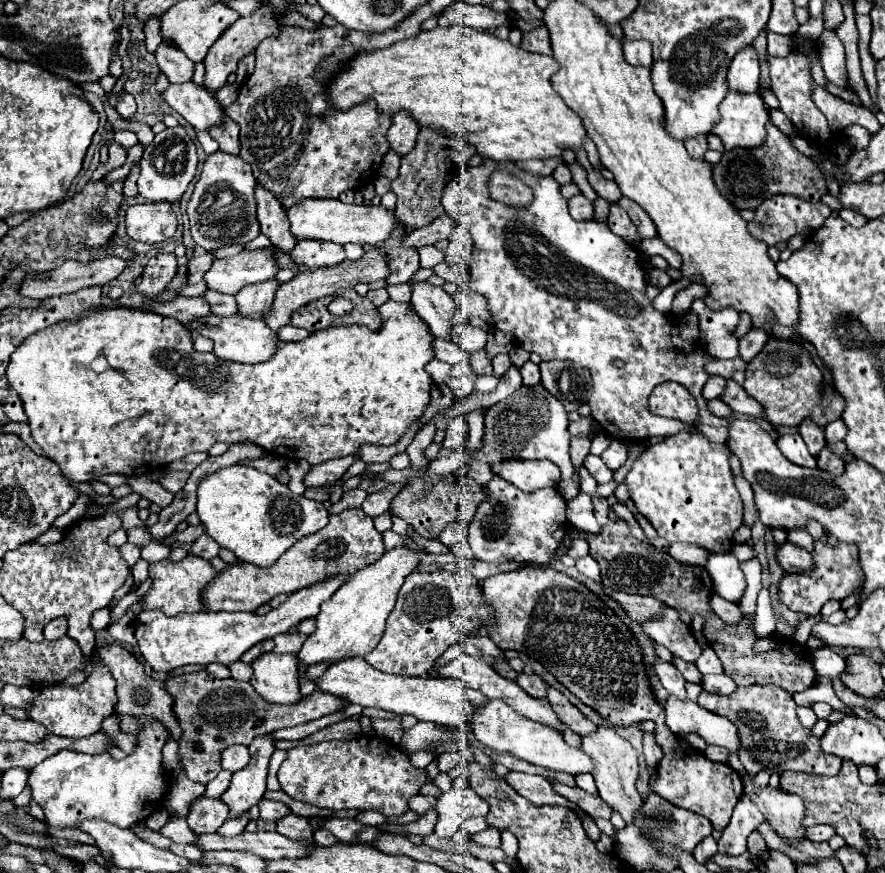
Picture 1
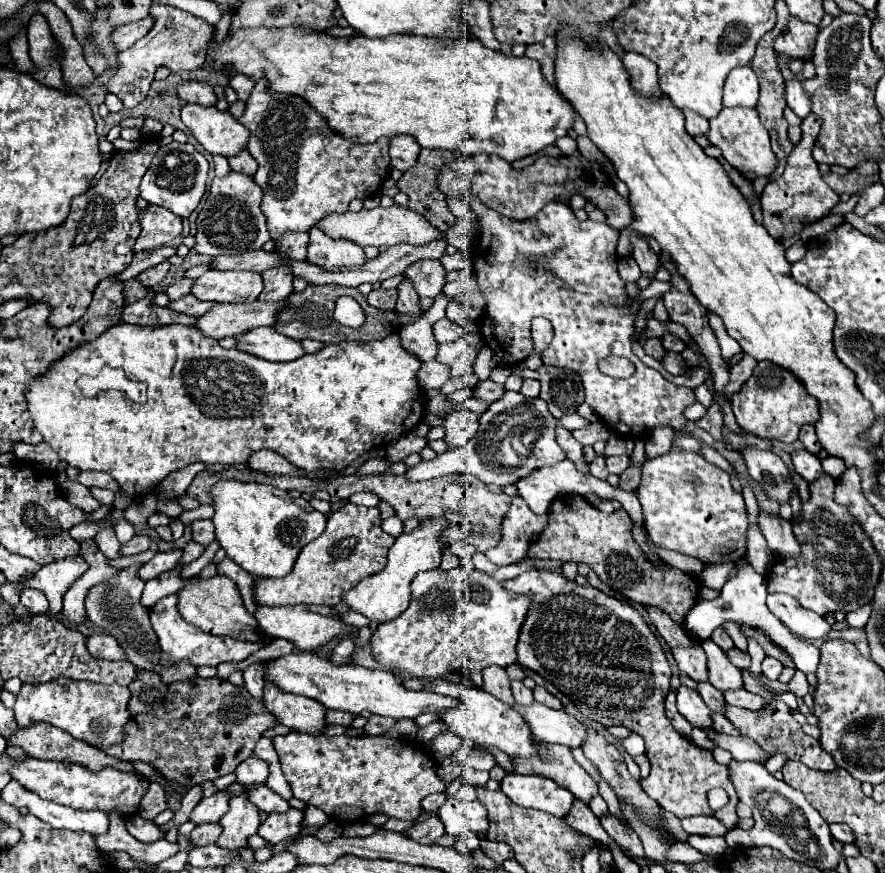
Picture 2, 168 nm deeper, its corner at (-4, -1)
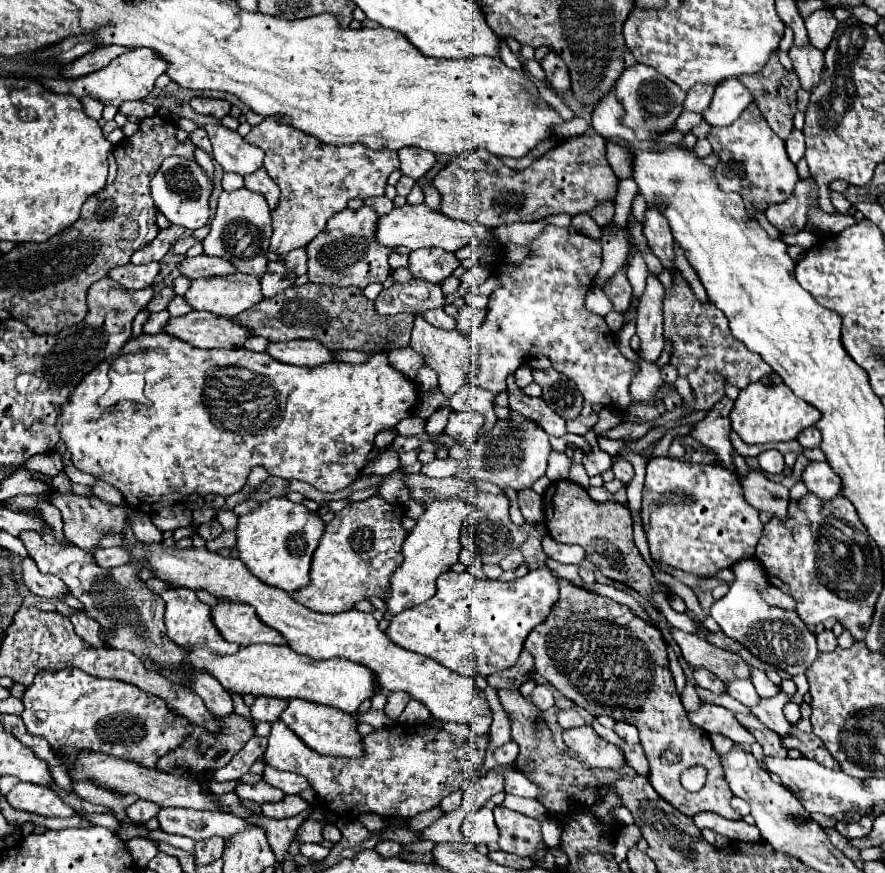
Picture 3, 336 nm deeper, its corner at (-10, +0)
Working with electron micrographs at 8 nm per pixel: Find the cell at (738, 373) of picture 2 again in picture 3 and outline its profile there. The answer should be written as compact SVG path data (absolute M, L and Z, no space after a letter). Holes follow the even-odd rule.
M724 397L722 401L718 401L710 411L708 415L698 421L694 425L694 431L690 431L690 437L694 441L698 441L700 445L704 447L710 447L716 451L716 455L722 459L722 463L730 469L734 469L734 463L732 463L732 443L728 439L728 431L730 431L730 409L732 409L732 403L728 397Z

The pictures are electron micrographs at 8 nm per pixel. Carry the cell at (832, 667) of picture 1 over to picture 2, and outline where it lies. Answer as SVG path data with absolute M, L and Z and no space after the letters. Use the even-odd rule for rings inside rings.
M742 564L738 568L738 572L722 586L720 598L716 598L716 600L698 600L696 602L696 606L688 612L684 626L692 636L696 636L700 640L708 640L712 636L712 632L718 626L722 626L726 620L734 620L742 626L760 628L762 632L766 632L778 646L782 646L794 658L794 664L800 672L814 674L818 664L820 664L820 650L814 644L808 644L804 640L794 638L794 634L774 614L770 614L770 610L766 606L766 596L768 596L766 594L766 578L756 574L750 564Z

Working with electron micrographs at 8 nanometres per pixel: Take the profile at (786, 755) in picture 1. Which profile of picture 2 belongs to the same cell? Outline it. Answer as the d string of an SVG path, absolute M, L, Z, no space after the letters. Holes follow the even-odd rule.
M782 700L770 702L768 706L760 708L760 712L750 712L746 708L736 708L736 706L726 704L724 706L724 716L744 736L750 736L754 742L758 742L758 746L764 748L764 752L768 752L770 756L784 754L788 760L798 760L798 762L806 764L808 768L822 770L822 772L832 772L832 770L838 768L836 762L832 760L832 756L828 756L828 752L824 752L824 748L820 748L820 742L816 738L810 738L808 734L804 734L802 726L792 716L792 708L788 704L784 704Z

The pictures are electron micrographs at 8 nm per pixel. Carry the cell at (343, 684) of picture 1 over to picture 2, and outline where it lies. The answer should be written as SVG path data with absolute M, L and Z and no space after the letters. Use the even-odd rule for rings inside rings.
M308 652L288 654L266 662L264 678L274 682L284 692L314 698L332 710L342 710L352 714L360 714L362 710L368 710L372 714L390 716L394 720L400 720L400 718L414 720L418 714L426 714L426 712L440 716L440 712L446 712L448 708L454 708L460 702L460 700L452 700L450 696L432 694L428 690L416 690L416 692L408 690L402 686L400 680L396 680L396 676L392 676L392 672L386 672L386 670L360 668L358 664L334 666L330 660L322 660Z

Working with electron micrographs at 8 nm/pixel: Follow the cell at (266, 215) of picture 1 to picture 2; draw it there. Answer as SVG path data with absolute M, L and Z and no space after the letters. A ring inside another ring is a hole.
M288 232L284 234L278 242L278 250L284 252L286 256L292 256L294 260L304 260L306 258L306 244L308 244L308 234L304 232Z

